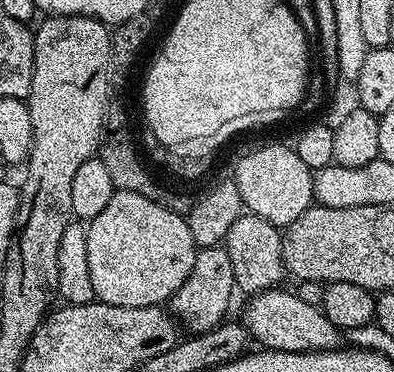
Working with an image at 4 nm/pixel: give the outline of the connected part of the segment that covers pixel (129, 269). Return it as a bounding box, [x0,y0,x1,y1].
[85,191,199,308]

